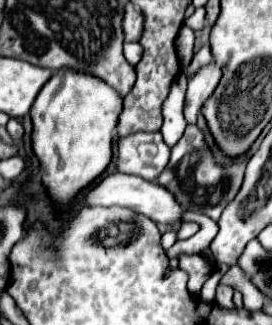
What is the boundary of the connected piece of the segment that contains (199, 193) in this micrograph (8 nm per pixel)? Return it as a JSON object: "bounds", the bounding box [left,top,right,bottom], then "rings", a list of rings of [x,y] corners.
{"bounds":[158,127,252,221],"rings":[[[186,127],[184,137],[172,147],[170,163],[166,165],[166,171],[158,177],[158,183],[174,193],[178,203],[186,207],[186,211],[198,211],[208,215],[210,219],[218,221],[230,199],[236,197],[236,193],[242,187],[244,181],[244,169],[250,161],[252,153],[244,153],[242,157],[234,159],[230,165],[218,165],[214,159],[212,149],[208,147],[204,133],[198,127]]]}

